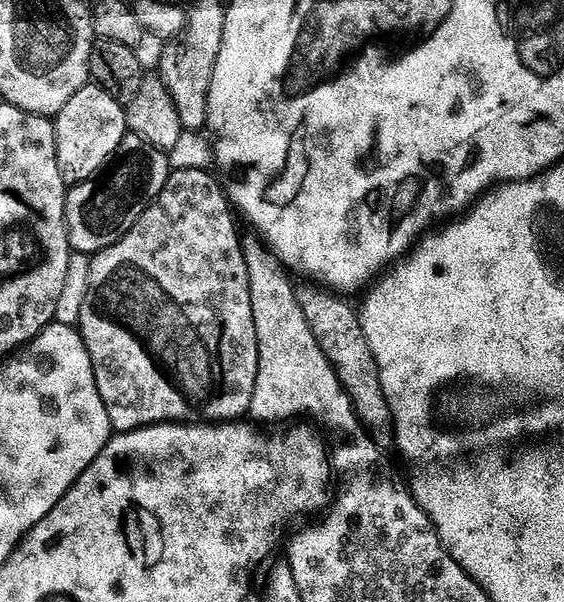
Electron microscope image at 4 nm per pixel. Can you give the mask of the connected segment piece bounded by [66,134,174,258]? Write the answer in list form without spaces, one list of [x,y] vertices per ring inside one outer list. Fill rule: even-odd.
[[[129,134],[112,157],[112,163],[96,179],[69,187],[66,222],[73,253],[80,255],[81,252],[85,258],[91,258],[126,238],[138,226],[142,214],[150,210],[158,194],[162,194],[174,171],[168,160],[169,153],[158,150],[149,140]]]

